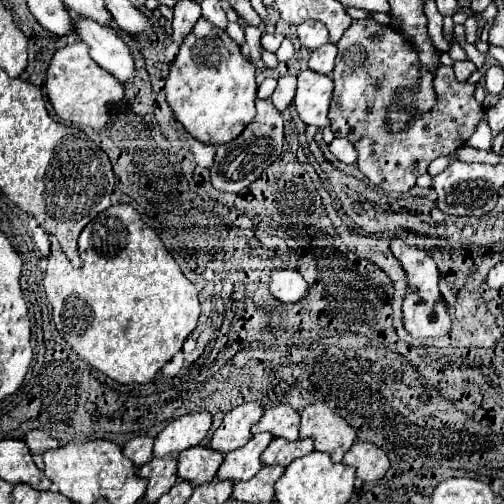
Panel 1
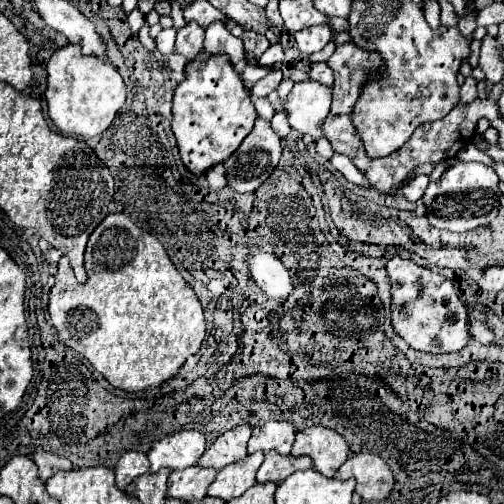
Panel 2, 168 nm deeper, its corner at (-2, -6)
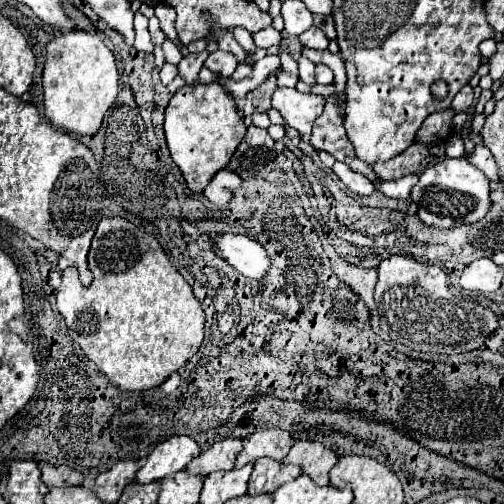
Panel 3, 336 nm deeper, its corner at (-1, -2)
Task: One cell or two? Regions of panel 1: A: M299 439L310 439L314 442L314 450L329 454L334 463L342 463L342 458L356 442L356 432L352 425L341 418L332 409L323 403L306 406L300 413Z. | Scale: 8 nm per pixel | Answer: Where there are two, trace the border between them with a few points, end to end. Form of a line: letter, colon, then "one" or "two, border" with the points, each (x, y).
A: one

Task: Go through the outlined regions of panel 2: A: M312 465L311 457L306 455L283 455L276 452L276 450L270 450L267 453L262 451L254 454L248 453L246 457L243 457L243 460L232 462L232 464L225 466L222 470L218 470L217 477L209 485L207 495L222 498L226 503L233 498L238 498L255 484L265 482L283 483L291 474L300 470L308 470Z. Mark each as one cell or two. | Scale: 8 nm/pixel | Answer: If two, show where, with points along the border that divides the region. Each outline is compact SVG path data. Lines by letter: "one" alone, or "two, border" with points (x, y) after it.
A: two, border (265, 453), (255, 475), (255, 479), (258, 482)

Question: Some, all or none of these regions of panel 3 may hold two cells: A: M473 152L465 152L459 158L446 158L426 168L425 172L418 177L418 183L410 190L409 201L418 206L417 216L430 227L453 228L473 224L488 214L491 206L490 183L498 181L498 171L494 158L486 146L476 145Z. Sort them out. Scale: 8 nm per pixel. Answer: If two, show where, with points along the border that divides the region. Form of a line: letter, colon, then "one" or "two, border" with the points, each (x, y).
A: two, border (463, 156), (475, 165), (490, 181)

